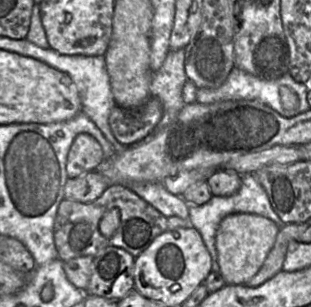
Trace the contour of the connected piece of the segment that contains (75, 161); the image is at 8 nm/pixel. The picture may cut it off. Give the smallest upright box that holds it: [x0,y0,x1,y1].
[67,133,104,178]

